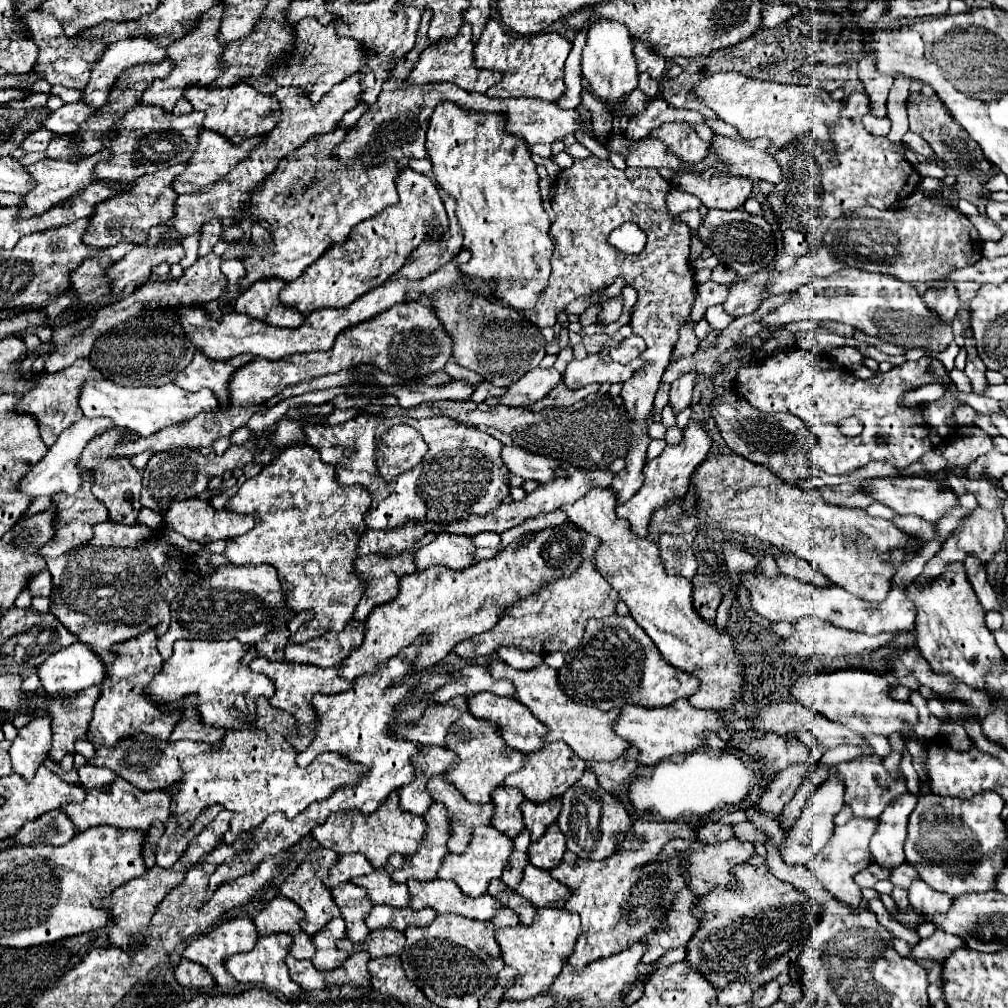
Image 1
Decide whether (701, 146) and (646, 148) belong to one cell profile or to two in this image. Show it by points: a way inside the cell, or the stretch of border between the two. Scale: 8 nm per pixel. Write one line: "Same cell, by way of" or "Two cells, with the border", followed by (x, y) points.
Two cells, with the border (647, 138), (660, 139), (662, 142), (665, 142), (669, 153), (676, 155), (681, 161), (689, 163), (689, 165), (694, 165), (695, 168)

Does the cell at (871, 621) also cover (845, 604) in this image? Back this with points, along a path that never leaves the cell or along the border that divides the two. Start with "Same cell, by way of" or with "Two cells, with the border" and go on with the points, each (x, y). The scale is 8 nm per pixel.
Same cell, by way of (855, 617)

